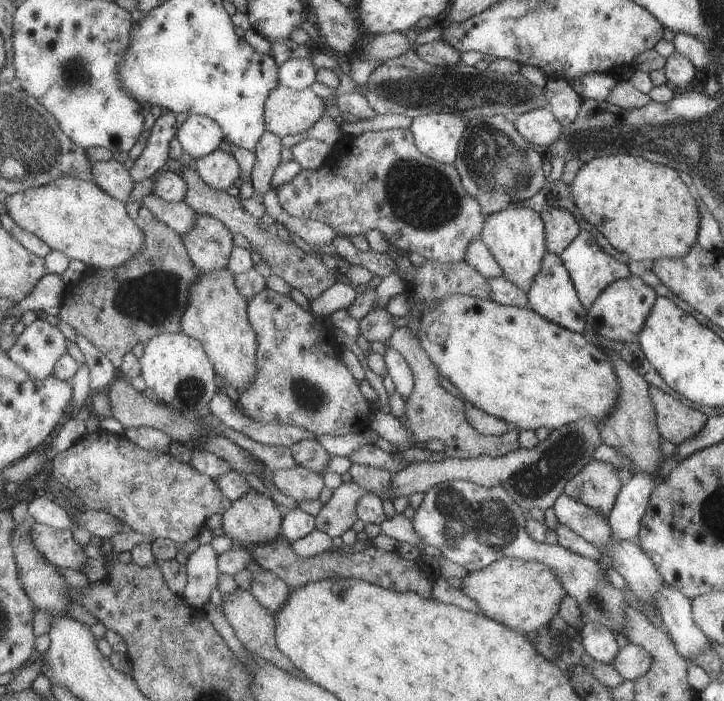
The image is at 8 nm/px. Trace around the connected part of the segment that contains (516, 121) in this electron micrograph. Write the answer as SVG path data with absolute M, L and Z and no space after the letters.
M549 108L531 110L516 117L511 117L515 130L531 144L544 150L561 134L561 124Z

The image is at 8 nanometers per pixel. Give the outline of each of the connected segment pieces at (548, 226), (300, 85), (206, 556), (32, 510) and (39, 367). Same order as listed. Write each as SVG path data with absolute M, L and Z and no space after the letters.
M546 208L539 213L544 224L546 252L559 256L580 231L577 220L563 208Z
M291 58L279 66L279 85L302 91L317 81L318 70L308 58Z
M211 544L199 545L187 562L189 582L184 594L185 600L195 608L203 608L210 602L213 588L219 587L219 555Z
M39 496L28 503L28 513L36 522L45 523L61 530L70 529L73 525L72 514L69 514L55 499Z
M41 318L26 327L8 350L13 362L25 368L33 380L49 378L65 352L65 334Z

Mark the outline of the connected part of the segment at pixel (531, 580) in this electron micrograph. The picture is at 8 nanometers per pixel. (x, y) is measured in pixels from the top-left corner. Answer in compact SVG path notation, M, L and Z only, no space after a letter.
M503 558L488 564L478 571L471 571L461 578L459 588L467 598L471 598L484 617L504 624L514 631L535 632L545 627L555 616L566 592L553 572L538 562L523 562L518 558Z

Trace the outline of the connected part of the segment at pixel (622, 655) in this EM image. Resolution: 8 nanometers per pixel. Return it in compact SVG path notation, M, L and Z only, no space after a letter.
M627 643L617 650L610 665L623 677L624 681L634 681L643 676L650 666L650 656L641 646Z

